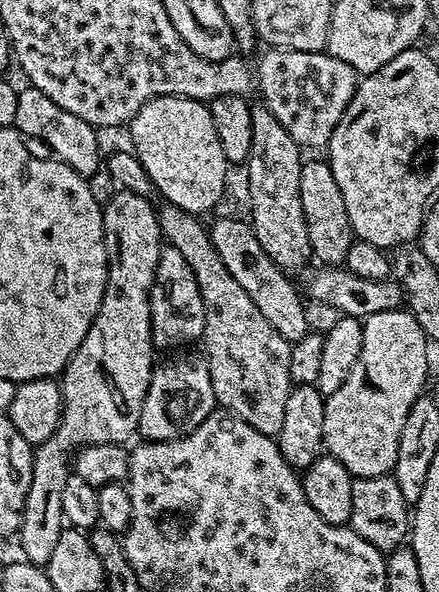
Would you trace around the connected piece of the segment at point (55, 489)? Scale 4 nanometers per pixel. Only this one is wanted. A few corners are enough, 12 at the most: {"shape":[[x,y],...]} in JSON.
{"shape":[[103,206],[107,283],[33,450],[17,541],[46,567],[73,455],[126,443],[157,354],[156,207]]}

